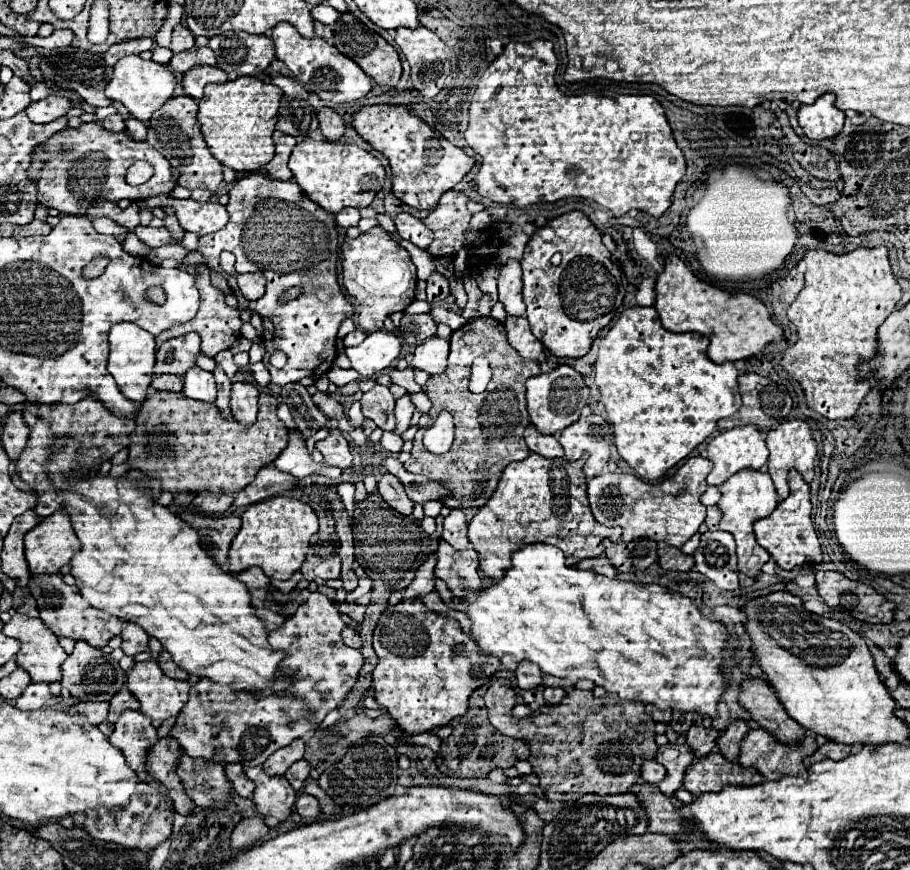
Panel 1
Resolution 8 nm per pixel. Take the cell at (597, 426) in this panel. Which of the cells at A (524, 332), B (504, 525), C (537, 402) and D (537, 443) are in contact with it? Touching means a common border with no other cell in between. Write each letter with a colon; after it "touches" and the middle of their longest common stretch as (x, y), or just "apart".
A: apart
B: touches (577, 459)
C: touches (568, 425)
D: touches (560, 445)

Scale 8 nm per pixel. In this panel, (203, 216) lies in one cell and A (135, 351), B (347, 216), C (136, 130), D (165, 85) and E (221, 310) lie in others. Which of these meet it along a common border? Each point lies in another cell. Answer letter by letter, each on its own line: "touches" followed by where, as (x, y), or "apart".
A: apart
B: apart
C: apart
D: apart
E: apart

